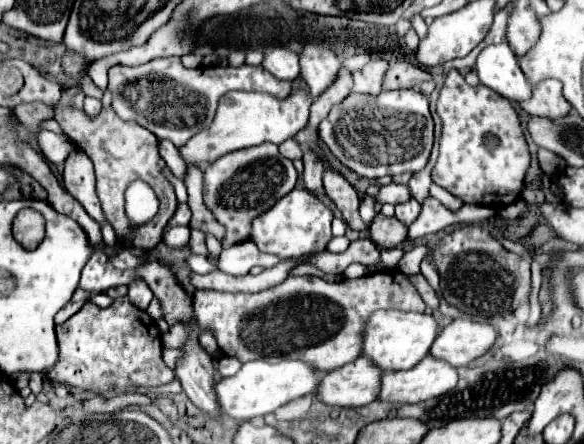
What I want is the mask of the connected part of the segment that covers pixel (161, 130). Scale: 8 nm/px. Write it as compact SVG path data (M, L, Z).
M179 58L151 60L143 66L113 66L109 70L109 86L113 100L111 106L123 120L133 120L151 130L159 140L171 140L177 148L185 144L193 134L207 128L213 122L217 102L231 90L267 92L279 100L291 94L291 84L269 76L261 66L201 66L185 68Z

